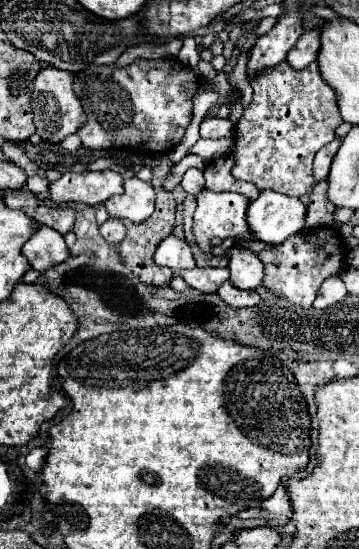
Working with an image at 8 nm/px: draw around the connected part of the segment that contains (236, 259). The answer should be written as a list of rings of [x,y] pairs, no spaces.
[[[232,245],[226,251],[228,257],[228,269],[230,269],[230,281],[238,289],[256,289],[262,283],[264,267],[262,261],[256,257],[250,249],[240,249],[238,245]]]

